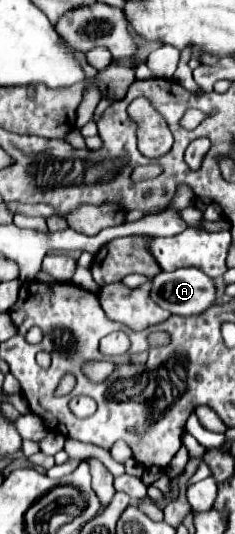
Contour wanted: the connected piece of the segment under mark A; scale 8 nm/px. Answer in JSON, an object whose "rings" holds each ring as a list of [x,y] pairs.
{"rings":[[[185,267],[153,277],[149,297],[175,315],[199,315],[213,305],[215,287],[205,273]]]}

